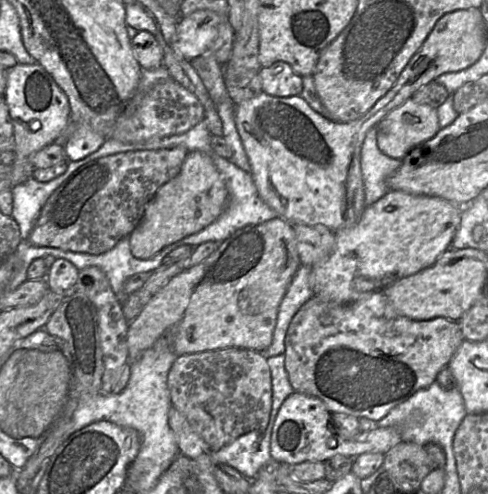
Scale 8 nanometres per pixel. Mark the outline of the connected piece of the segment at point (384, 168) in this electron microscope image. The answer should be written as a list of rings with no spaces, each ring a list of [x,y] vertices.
[[[371,128],[362,144],[360,165],[365,204],[369,206],[388,193],[387,180],[399,169],[401,160],[390,158],[379,150],[377,130]]]

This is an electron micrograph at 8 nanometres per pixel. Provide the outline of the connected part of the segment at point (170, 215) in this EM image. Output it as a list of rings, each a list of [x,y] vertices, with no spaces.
[[[200,151],[188,152],[179,174],[159,188],[147,203],[139,224],[129,235],[131,254],[137,259],[152,258],[166,246],[195,234],[212,224],[224,212],[227,203],[227,187],[210,156]]]

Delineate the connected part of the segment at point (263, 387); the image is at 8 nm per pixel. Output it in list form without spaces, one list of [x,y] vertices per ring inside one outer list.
[[[229,347],[180,356],[169,370],[167,387],[172,406],[184,415],[212,452],[248,432],[263,432],[268,424],[271,374],[261,352]]]

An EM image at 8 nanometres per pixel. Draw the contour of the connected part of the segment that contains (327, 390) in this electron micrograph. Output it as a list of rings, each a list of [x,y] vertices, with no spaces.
[[[383,292],[351,304],[310,298],[293,317],[285,337],[285,369],[294,391],[317,397],[331,414],[343,413],[377,422],[416,391],[428,387],[446,367],[465,338],[457,321],[416,321],[398,314]]]

